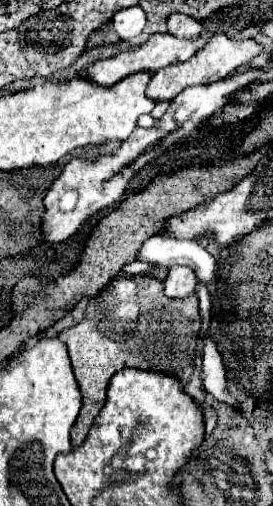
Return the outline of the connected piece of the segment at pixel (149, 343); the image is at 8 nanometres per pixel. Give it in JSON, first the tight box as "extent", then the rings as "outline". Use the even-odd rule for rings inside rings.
{"extent":[58,276,200,448],"outline":[[[118,276],[94,300],[88,302],[84,320],[74,328],[62,330],[58,338],[68,346],[74,376],[82,392],[82,410],[72,428],[72,448],[80,446],[104,406],[106,386],[122,368],[154,370],[174,376],[182,386],[194,370],[194,348],[200,334],[198,296],[182,300],[164,296],[164,284],[150,276]]]}

